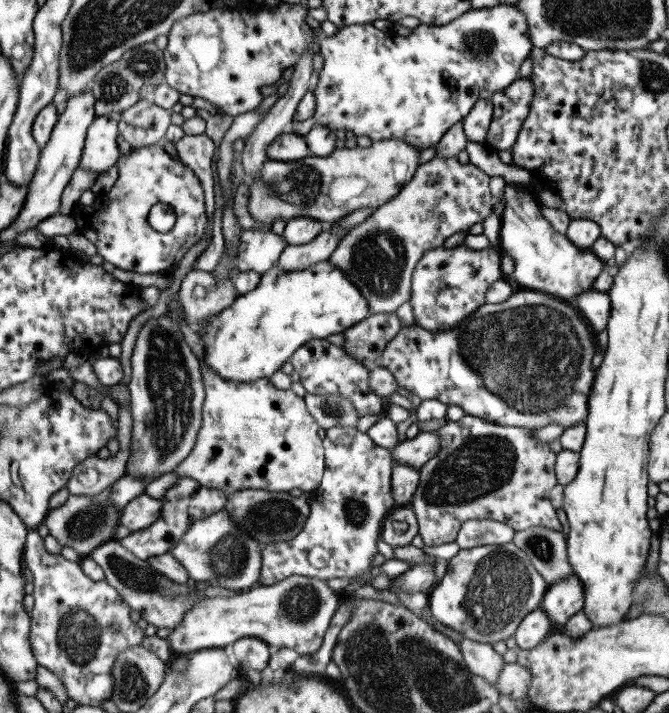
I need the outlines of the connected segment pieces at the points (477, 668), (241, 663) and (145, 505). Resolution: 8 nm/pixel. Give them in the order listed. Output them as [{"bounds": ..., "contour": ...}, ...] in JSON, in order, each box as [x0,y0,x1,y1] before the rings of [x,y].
[{"bounds":[457,637,504,688],"contour":[[[465,637],[457,642],[457,646],[467,670],[471,674],[485,679],[489,685],[495,688],[497,675],[499,675],[499,670],[504,663],[501,656],[495,653],[490,644],[480,643]]]},{"bounds":[232,637,268,672],"contour":[[[243,637],[232,643],[232,651],[237,659],[236,670],[247,668],[261,672],[267,664],[268,645],[255,637]]]},{"bounds":[119,493,161,532],"contour":[[[142,493],[133,500],[129,500],[120,509],[119,525],[125,526],[129,532],[147,528],[159,517],[159,509],[161,509],[159,500]]]}]

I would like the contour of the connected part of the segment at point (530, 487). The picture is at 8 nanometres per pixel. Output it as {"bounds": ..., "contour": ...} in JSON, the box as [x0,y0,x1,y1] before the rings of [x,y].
{"bounds":[407,415,561,547],"contour":[[[468,415],[458,422],[447,420],[439,430],[433,431],[439,435],[439,451],[421,466],[418,486],[407,504],[415,515],[417,534],[424,545],[431,547],[453,542],[461,524],[469,519],[497,521],[514,531],[531,526],[561,531],[561,524],[548,498],[551,488],[557,484],[554,476],[556,455],[548,449],[548,444],[535,440],[533,431],[501,426]]]}

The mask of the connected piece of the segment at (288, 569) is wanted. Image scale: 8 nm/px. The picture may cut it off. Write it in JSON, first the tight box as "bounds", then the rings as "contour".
{"bounds":[257,426,395,585],"contour":[[[335,426],[321,432],[324,449],[324,465],[319,485],[312,492],[309,501],[309,514],[301,530],[286,541],[267,543],[261,549],[260,572],[257,585],[271,585],[291,575],[329,578],[358,579],[367,568],[371,557],[377,553],[376,542],[380,539],[383,517],[395,507],[391,497],[390,475],[392,456],[385,448],[373,444],[367,435],[356,428]]]}

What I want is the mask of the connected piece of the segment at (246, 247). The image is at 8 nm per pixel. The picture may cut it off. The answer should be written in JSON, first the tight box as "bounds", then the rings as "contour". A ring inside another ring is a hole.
{"bounds":[236,228,285,274],"contour":[[[270,228],[241,230],[236,251],[237,269],[263,274],[276,264],[285,243],[284,238],[274,234]]]}

